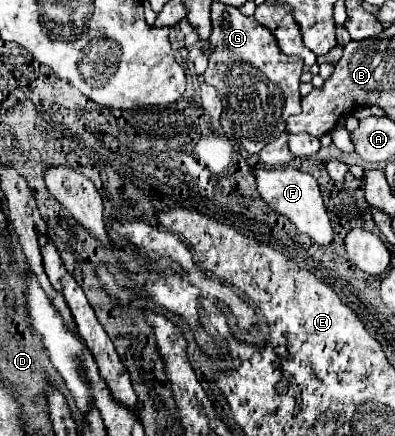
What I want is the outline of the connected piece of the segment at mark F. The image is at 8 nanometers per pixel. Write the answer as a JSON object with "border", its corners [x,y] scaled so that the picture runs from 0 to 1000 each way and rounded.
{"border":[[[646,381],[641,385],[641,404],[646,404],[646,427],[651,427],[661,454],[696,486],[706,486],[722,500],[732,500],[752,518],[757,532],[787,541],[803,560],[818,560],[818,564],[838,560],[838,541],[843,541],[838,509],[833,509],[828,482],[818,472],[818,454],[813,454],[803,413],[787,399],[762,394],[752,385],[737,385],[737,381],[722,381],[722,385],[666,385],[666,381]]]}

